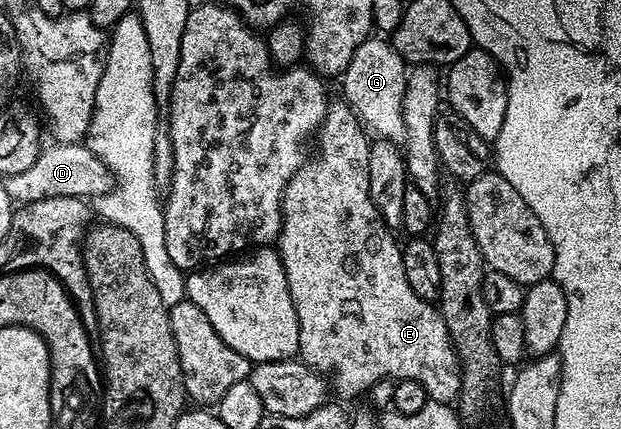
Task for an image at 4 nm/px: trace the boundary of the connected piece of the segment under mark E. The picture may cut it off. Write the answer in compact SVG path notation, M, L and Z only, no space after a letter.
M346 104L328 105L327 115L323 118L323 122L319 125L317 131L317 143L319 142L319 155L312 157L310 160L304 162L303 166L297 171L297 173L291 177L289 184L285 188L283 193L283 223L279 229L279 236L277 239L277 249L279 252L279 259L281 264L285 268L285 280L289 284L289 292L291 293L291 299L293 300L293 308L297 312L297 324L299 325L299 352L298 357L305 363L306 366L311 366L314 370L319 371L320 374L326 376L329 379L330 385L343 398L355 398L358 396L366 395L366 392L370 386L377 384L377 380L382 378L394 378L396 380L401 378L408 378L409 380L417 380L417 384L421 384L425 388L428 399L432 402L445 402L448 404L454 403L459 396L459 389L461 388L461 372L459 371L459 358L455 355L455 349L451 343L451 337L449 332L445 328L445 320L439 314L438 305L434 302L426 302L421 300L421 296L417 296L417 292L413 292L413 288L409 288L409 279L405 277L405 264L403 263L403 251L400 243L395 243L392 227L386 226L383 222L383 217L377 212L377 208L373 204L373 200L369 196L369 152L371 151L371 142L369 141L369 135L366 130L363 129L362 124L359 122L359 118L351 111L350 106Z

